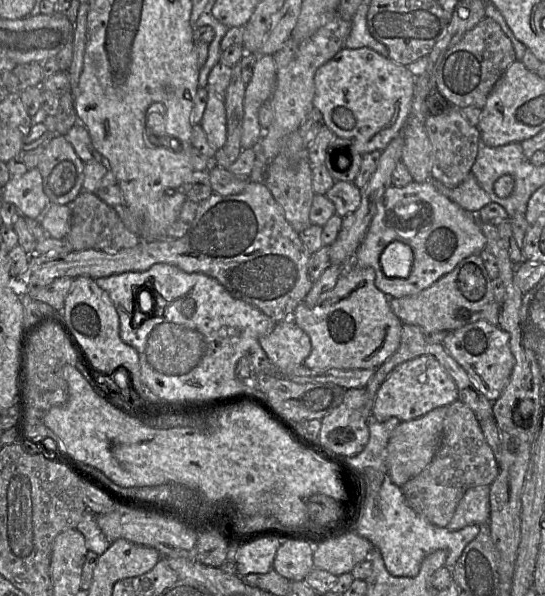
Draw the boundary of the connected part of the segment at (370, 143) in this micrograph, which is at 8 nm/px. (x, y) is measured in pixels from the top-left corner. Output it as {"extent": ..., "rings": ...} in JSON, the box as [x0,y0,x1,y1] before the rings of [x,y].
{"extent":[313,47,415,155],"rings":[[[343,47],[315,73],[313,107],[317,108],[335,136],[348,139],[361,155],[383,151],[397,136],[410,116],[415,76],[406,66],[397,64],[368,47],[349,49]]]}

